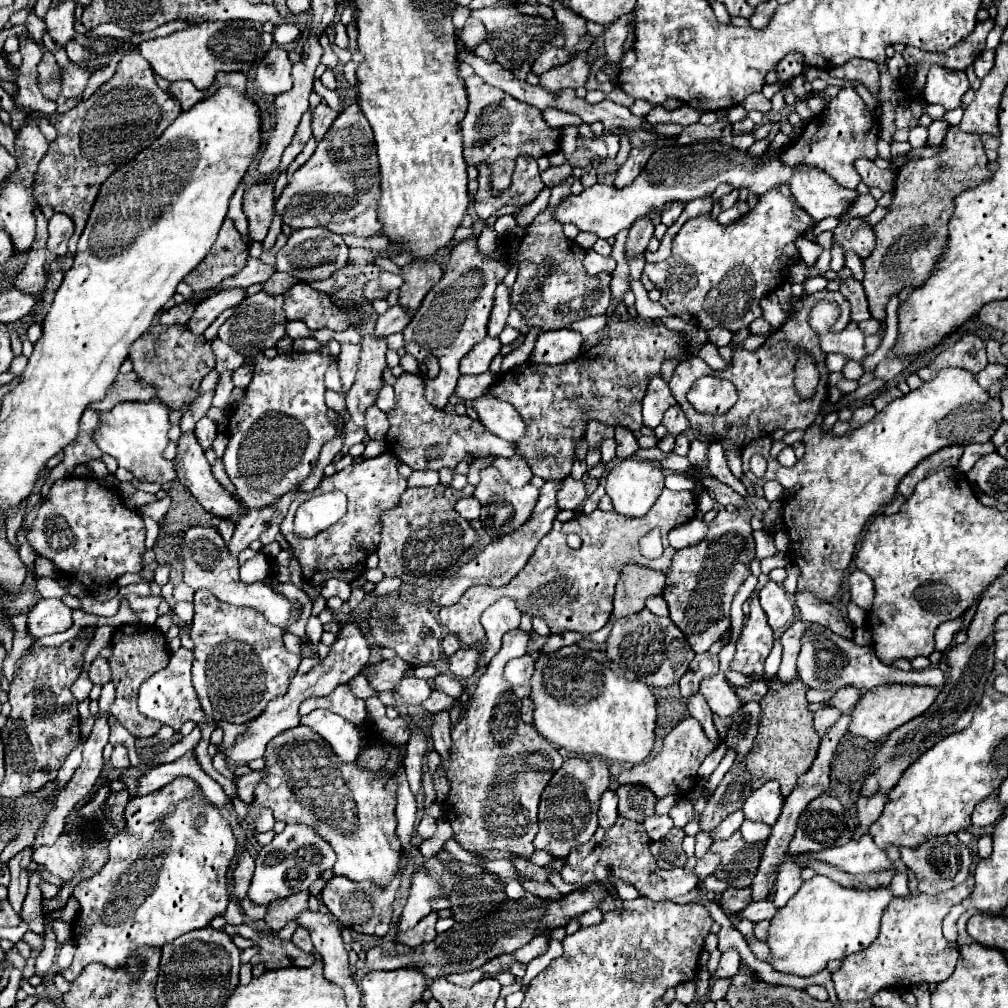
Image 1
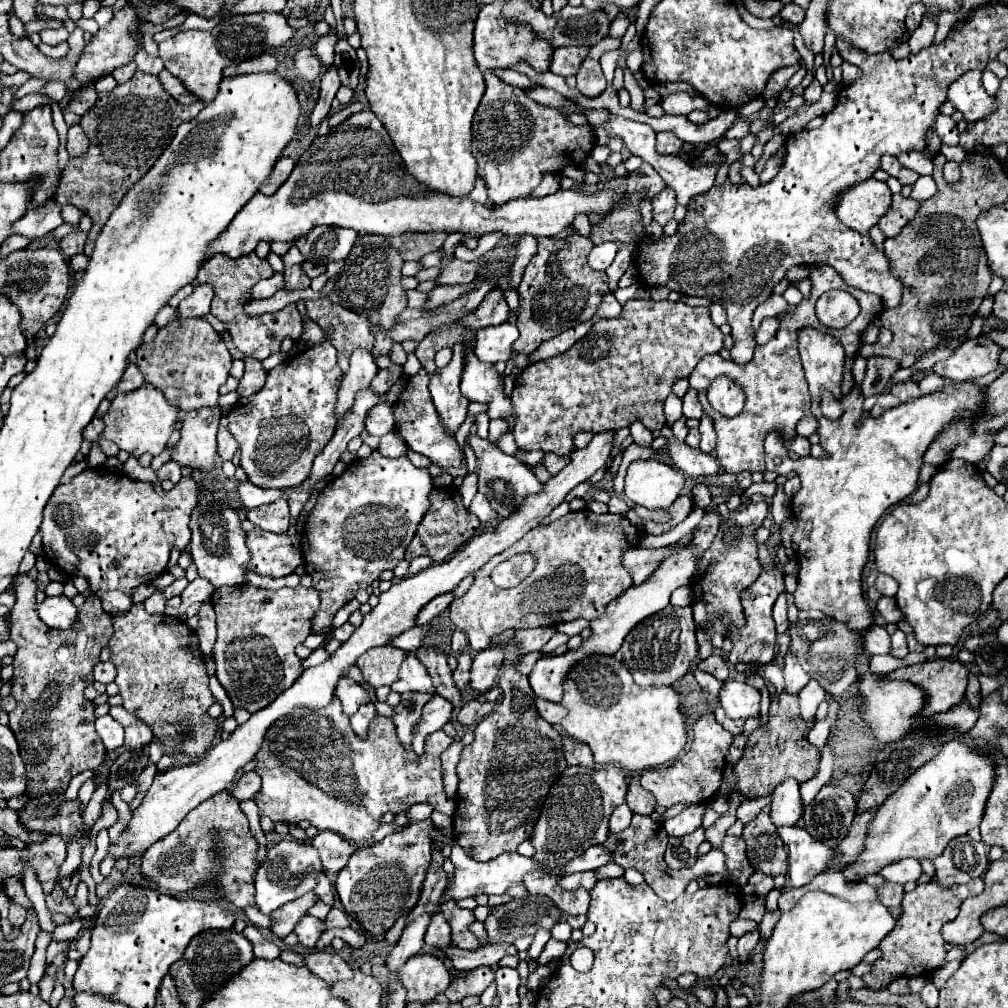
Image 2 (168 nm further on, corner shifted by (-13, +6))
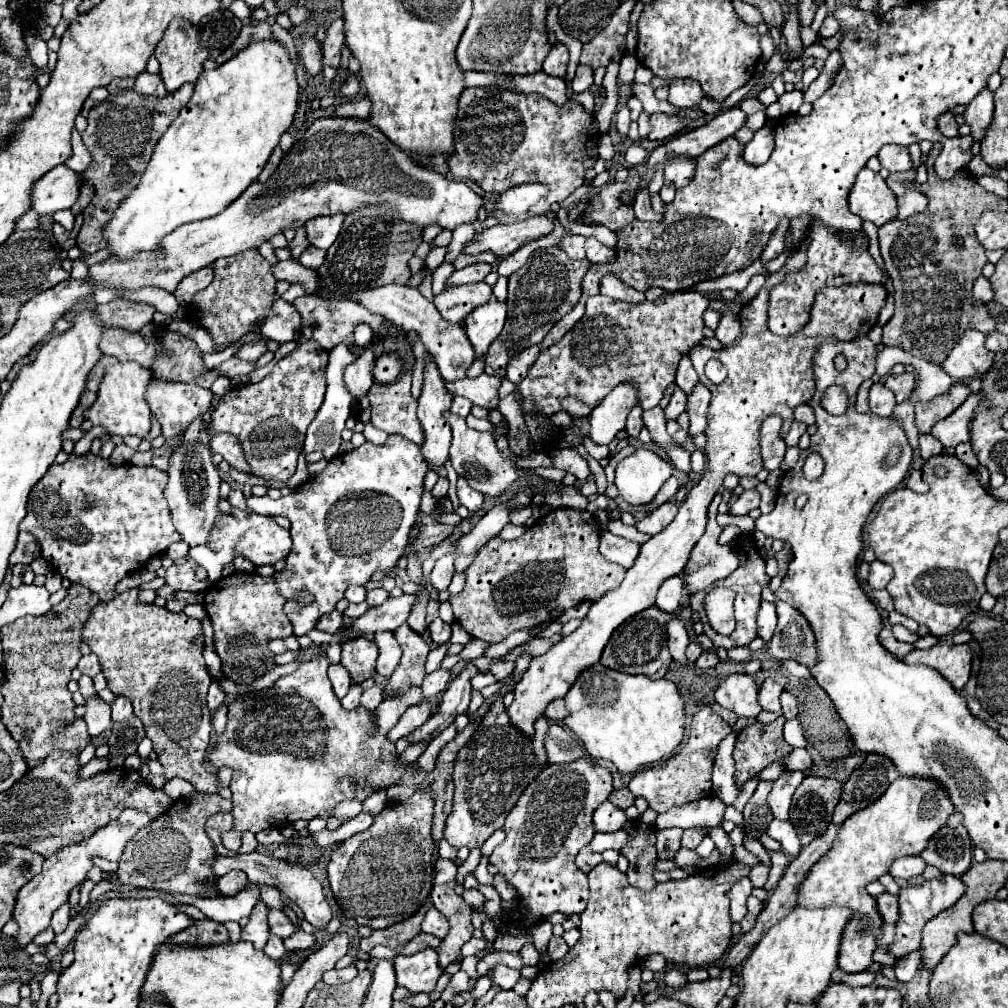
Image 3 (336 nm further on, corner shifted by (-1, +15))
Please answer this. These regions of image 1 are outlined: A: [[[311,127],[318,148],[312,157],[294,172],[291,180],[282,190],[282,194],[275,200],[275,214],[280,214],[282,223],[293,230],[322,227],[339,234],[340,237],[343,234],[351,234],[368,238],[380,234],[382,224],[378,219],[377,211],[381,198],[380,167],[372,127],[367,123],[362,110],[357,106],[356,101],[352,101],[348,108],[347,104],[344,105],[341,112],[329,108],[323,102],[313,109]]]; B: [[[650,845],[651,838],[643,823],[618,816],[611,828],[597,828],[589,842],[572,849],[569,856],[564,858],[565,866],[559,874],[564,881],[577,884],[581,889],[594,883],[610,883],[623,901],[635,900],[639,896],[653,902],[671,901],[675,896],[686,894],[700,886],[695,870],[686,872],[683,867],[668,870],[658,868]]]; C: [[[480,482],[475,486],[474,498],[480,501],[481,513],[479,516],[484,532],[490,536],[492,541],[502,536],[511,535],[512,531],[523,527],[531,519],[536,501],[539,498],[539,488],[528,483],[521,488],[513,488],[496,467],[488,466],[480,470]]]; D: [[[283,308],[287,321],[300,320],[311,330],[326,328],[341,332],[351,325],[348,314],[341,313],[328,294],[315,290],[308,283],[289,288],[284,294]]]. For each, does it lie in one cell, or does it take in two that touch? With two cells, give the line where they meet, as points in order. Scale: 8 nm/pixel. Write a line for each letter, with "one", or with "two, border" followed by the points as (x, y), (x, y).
A: two, border (339, 112), (331, 126), (317, 141)
B: two, border (613, 884), (619, 880), (628, 881), (641, 895)
C: one
D: one

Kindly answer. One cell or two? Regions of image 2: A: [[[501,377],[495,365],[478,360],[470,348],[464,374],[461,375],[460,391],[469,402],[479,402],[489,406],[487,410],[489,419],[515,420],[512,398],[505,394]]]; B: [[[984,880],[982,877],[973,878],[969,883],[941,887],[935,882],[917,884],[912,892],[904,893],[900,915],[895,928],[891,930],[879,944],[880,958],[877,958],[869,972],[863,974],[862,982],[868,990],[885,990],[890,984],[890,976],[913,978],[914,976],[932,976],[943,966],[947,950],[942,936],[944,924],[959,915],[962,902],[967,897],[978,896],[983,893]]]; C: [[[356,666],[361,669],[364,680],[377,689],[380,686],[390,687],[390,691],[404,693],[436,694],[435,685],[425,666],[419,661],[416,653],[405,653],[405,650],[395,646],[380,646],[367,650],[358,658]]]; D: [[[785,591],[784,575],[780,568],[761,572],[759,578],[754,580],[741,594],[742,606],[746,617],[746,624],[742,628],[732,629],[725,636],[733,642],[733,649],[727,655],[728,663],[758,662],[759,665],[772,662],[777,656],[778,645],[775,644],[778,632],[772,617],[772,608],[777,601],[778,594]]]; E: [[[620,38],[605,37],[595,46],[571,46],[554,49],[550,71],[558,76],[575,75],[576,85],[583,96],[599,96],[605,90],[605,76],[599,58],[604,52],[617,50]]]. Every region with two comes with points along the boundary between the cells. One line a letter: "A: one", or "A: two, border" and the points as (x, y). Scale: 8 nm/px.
A: one
B: one
C: two, border (406, 653), (401, 662), (398, 677), (390, 687)
D: one
E: two, border (590, 47), (588, 54), (580, 63), (575, 75)

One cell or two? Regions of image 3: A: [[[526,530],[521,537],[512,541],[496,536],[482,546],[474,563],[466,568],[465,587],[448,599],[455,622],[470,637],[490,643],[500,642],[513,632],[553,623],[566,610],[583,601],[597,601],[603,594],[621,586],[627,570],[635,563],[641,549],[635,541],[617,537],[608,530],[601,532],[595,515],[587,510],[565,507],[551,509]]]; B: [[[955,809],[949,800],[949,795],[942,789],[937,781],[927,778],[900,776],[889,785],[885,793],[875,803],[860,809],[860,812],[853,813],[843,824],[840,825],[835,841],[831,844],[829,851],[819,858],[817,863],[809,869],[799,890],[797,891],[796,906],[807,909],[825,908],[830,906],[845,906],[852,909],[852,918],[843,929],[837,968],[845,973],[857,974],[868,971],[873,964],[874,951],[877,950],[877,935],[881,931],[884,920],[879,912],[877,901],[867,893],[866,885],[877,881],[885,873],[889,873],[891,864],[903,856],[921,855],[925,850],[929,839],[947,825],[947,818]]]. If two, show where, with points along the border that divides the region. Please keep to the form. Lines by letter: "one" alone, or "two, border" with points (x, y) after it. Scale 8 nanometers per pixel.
A: two, border (600, 531), (597, 542), (598, 551), (608, 560), (619, 564), (626, 570)
B: one

